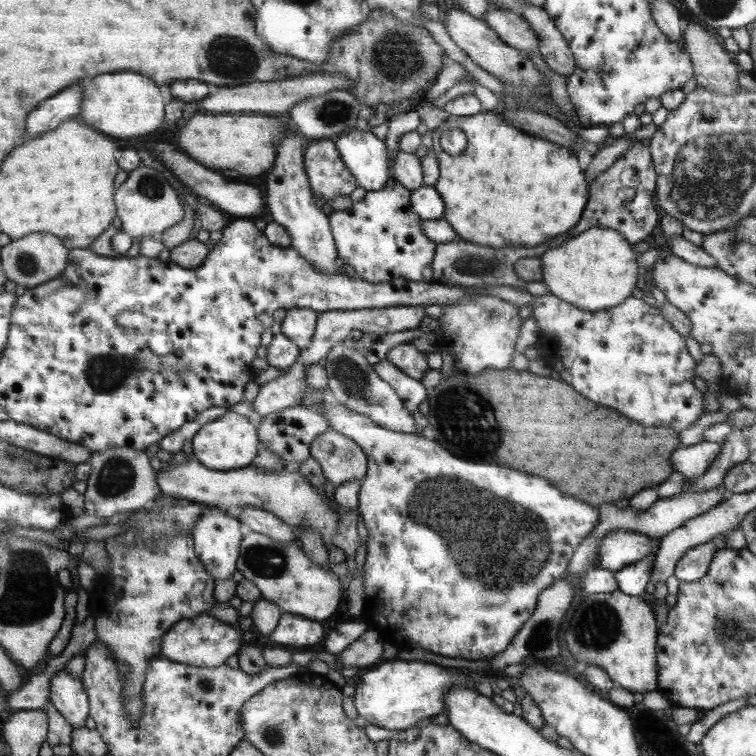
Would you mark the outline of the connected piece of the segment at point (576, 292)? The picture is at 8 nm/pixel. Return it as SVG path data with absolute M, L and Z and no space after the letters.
M588 228L580 236L566 240L562 246L548 250L540 258L544 284L549 293L586 311L598 312L622 305L630 298L638 282L638 264L632 243L613 229Z

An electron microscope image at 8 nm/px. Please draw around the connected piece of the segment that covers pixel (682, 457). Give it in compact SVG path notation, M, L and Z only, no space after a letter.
M700 442L692 446L680 446L672 453L674 471L683 475L684 484L708 471L712 461L716 460L722 450L722 444L716 442Z

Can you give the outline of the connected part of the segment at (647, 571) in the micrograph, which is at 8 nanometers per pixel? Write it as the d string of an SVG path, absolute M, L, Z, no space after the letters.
M654 556L646 557L646 560L635 562L633 565L625 566L624 569L616 570L616 581L618 589L630 596L639 596L646 592L650 574L652 574L652 562Z

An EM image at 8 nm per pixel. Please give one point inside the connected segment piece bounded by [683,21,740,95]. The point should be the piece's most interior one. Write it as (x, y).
(712, 68)

